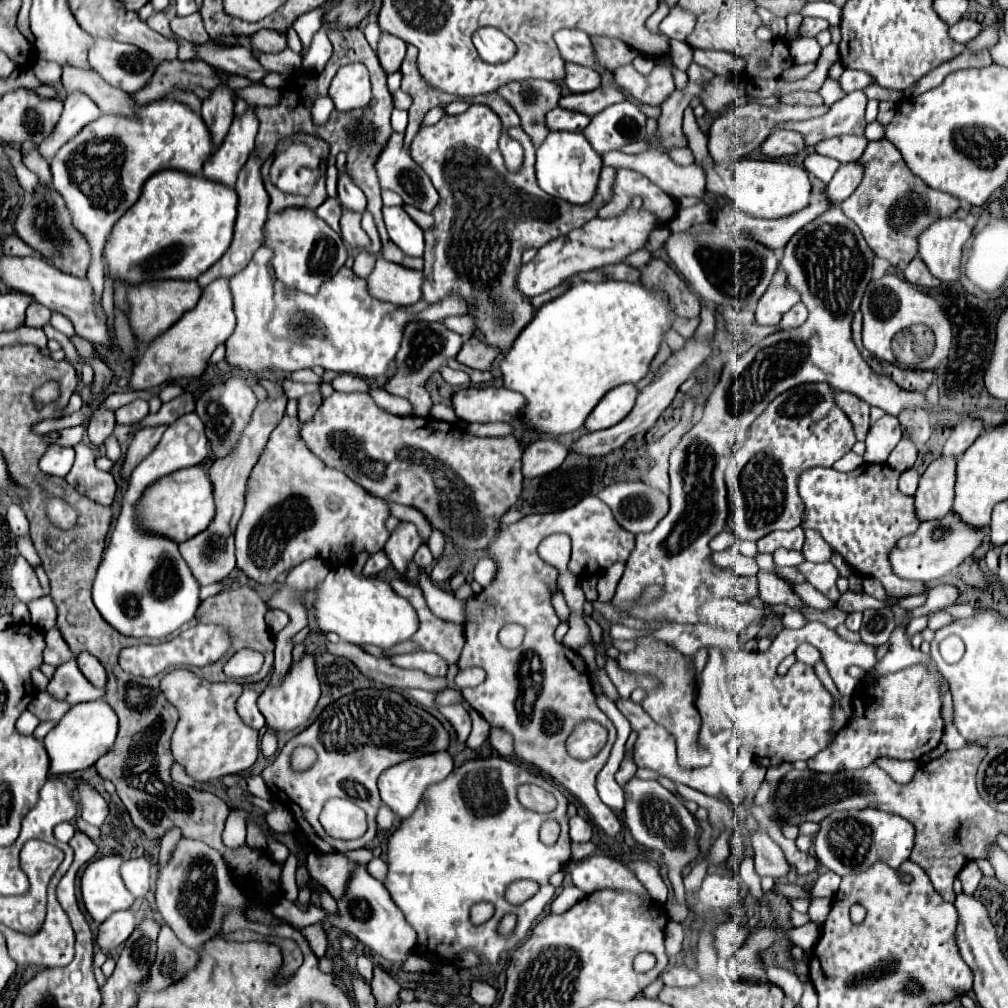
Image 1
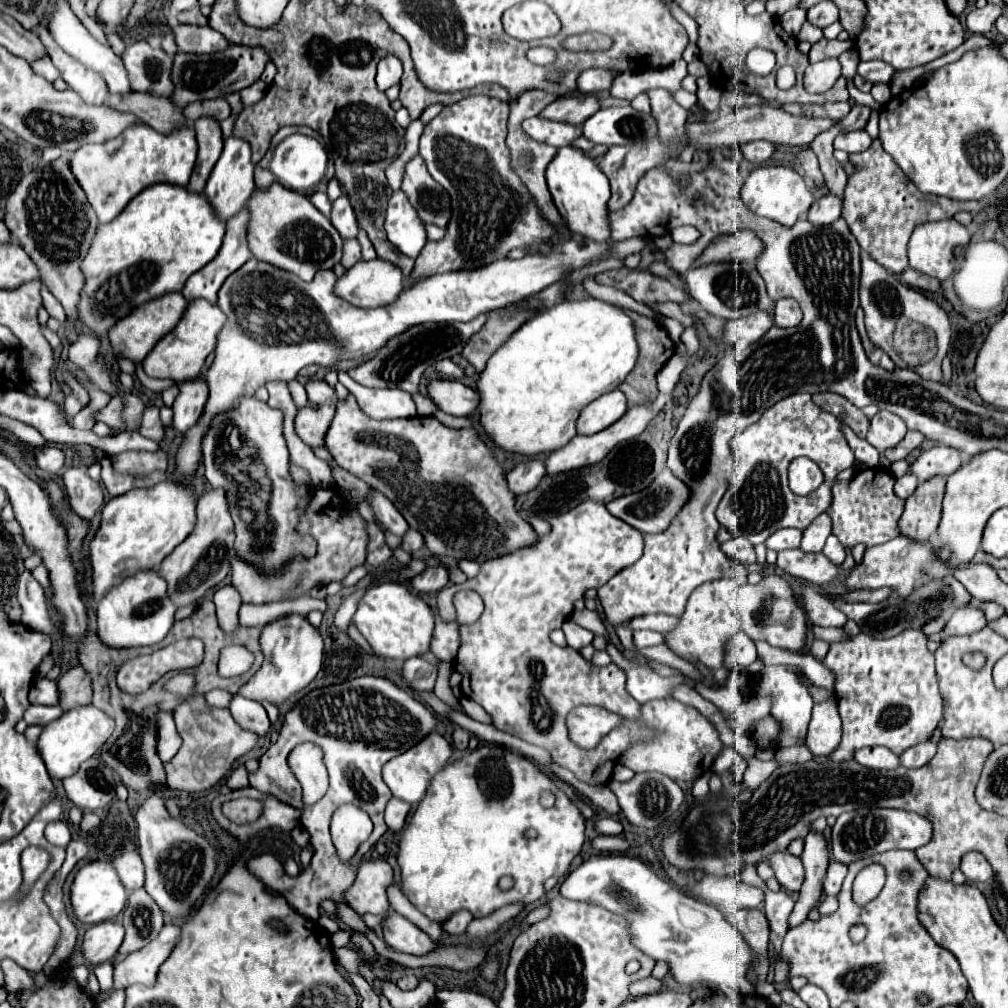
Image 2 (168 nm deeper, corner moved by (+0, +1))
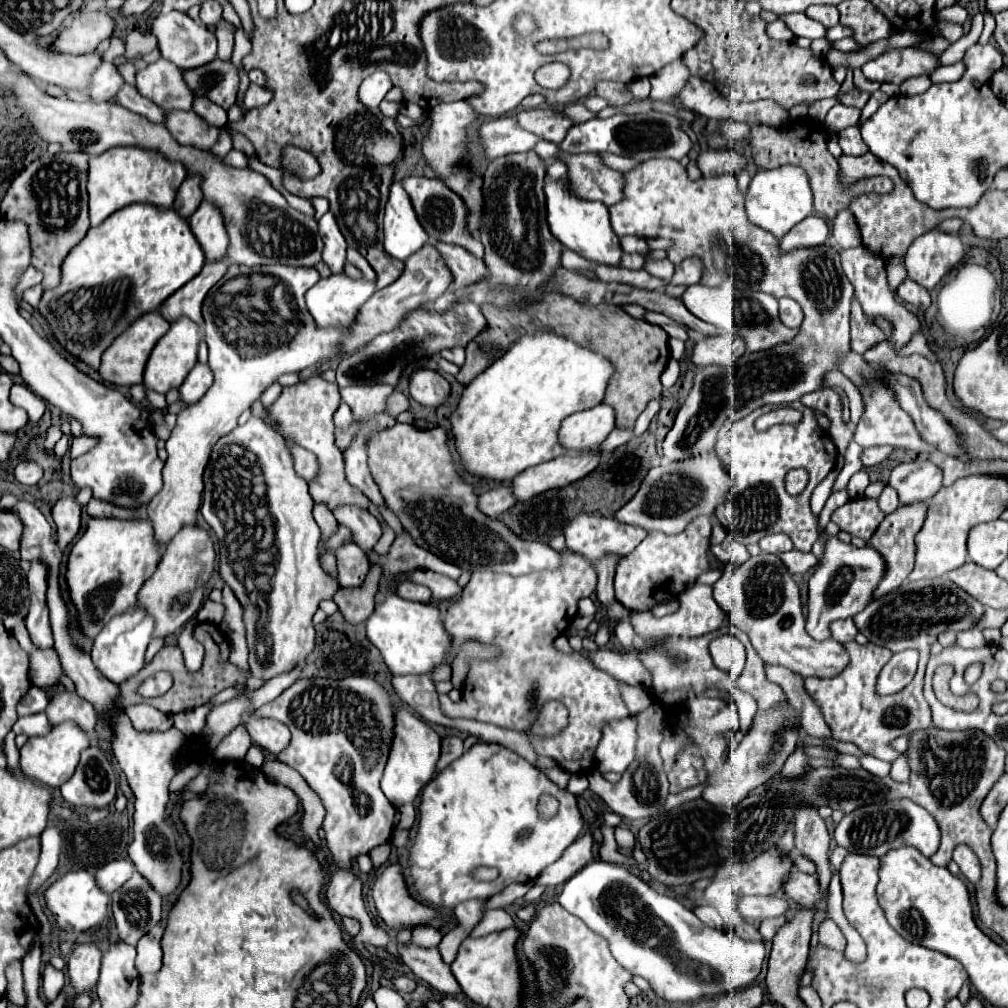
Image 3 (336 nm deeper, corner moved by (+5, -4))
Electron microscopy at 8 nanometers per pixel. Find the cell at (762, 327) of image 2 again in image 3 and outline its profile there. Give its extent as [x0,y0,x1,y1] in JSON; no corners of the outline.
[691,335,745,367]

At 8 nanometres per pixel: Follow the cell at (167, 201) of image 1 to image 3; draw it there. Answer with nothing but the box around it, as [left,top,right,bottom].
[39,203,205,369]

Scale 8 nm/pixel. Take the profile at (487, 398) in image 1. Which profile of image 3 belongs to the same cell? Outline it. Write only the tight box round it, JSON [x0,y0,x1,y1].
[409,369,451,407]

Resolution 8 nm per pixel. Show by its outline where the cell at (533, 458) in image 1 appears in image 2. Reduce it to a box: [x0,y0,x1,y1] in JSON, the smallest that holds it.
[508,460,546,494]

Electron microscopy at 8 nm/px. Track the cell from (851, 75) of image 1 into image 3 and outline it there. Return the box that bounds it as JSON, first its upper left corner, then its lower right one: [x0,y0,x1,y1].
[861,47,939,85]

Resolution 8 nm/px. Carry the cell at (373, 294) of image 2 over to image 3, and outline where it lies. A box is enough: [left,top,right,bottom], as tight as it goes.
[307,273,375,327]

